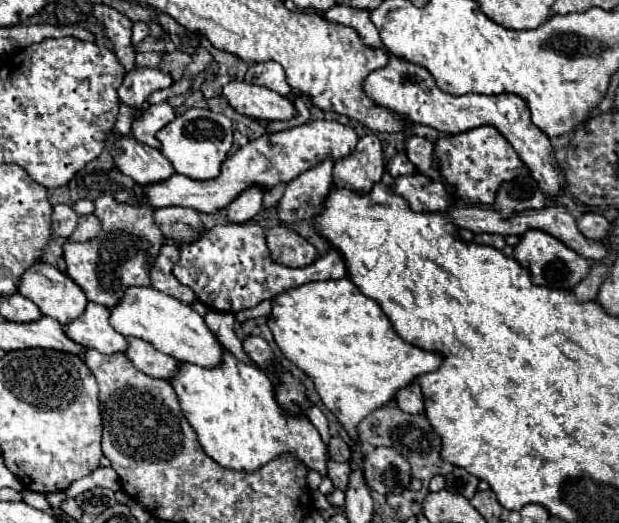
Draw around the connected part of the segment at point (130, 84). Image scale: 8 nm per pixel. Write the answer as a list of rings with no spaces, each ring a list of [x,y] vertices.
[[[135,68],[127,72],[123,84],[119,86],[119,100],[135,110],[141,110],[143,102],[149,98],[151,92],[155,92],[157,82],[153,78],[159,78],[159,90],[169,88],[173,84],[173,76],[159,68]]]

